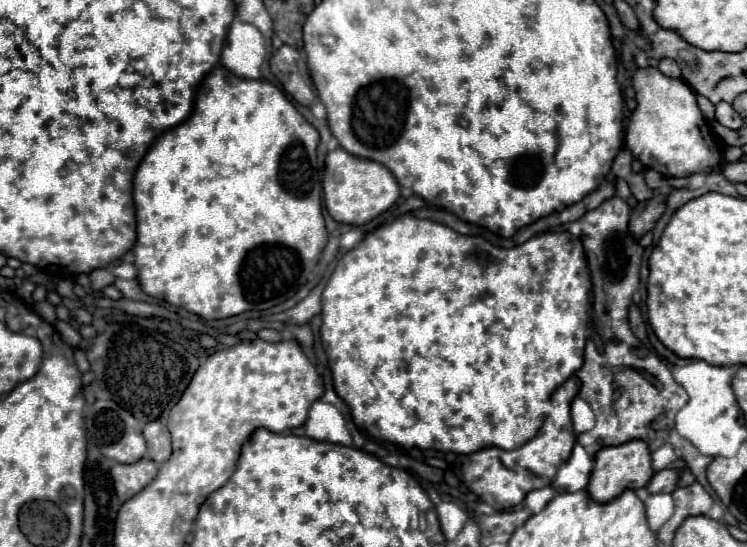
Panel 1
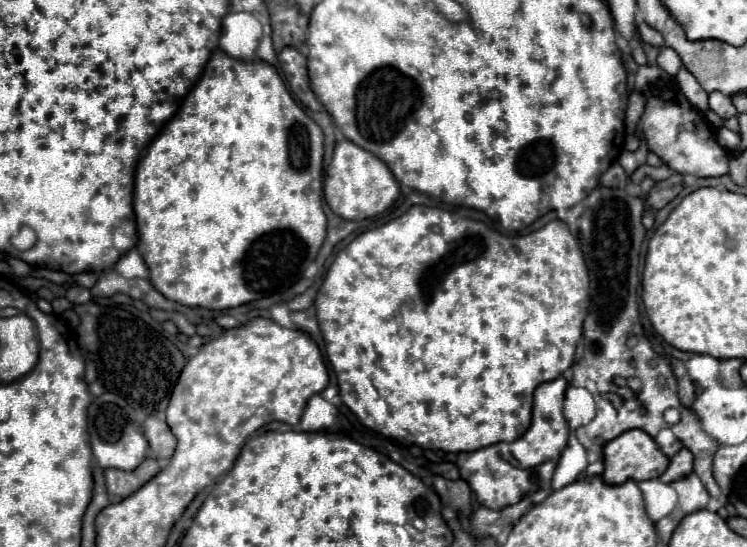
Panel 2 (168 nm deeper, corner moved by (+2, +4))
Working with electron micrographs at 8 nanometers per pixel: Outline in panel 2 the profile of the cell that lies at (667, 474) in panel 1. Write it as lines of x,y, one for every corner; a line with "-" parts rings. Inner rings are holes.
683,447
679,453
675,453
675,455
671,457
671,463
669,463
667,471
665,471
659,479
661,479
663,483
673,483
673,481
689,475
691,471
693,471
693,455
691,455
689,449

